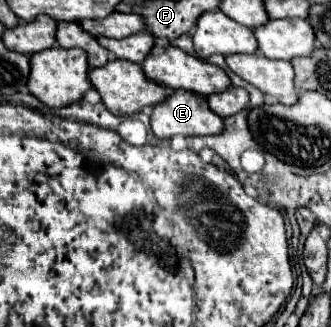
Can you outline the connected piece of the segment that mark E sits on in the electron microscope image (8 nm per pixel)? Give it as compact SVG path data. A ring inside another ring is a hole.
M174 90L164 102L156 104L150 116L152 132L160 140L180 136L206 136L222 132L222 118L212 114L206 98L194 92Z

